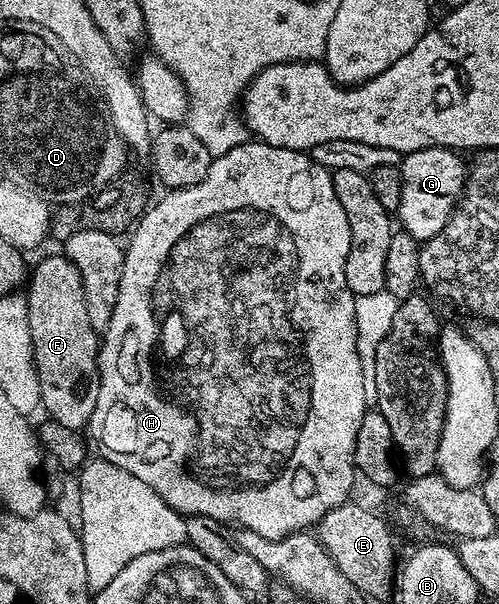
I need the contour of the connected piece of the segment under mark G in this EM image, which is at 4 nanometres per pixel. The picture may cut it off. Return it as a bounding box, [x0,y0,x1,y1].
[397,147,467,241]

